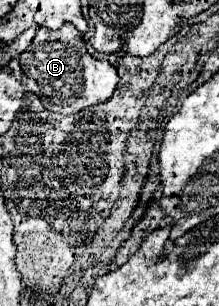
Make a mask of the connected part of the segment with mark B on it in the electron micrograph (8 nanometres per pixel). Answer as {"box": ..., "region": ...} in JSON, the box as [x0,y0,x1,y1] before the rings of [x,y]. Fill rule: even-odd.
{"box":[19,23,119,115],"region":[[[65,23],[59,29],[39,27],[37,35],[31,41],[31,47],[19,55],[23,69],[23,83],[27,91],[33,91],[41,97],[45,109],[71,115],[93,103],[109,99],[119,81],[117,69],[105,59],[93,59],[81,39],[81,33]]]}

